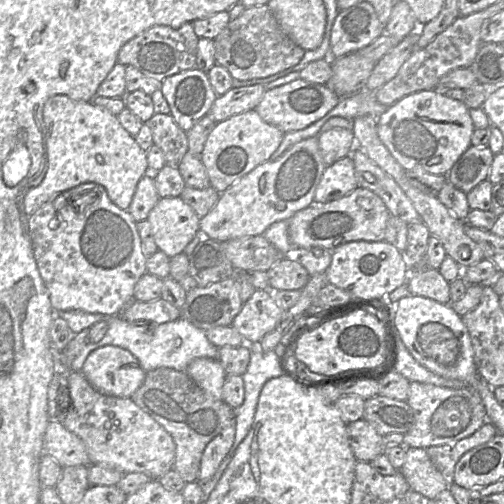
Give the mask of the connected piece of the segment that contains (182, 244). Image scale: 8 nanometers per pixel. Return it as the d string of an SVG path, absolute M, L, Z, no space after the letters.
M180 196L159 198L147 220L158 250L169 258L182 253L200 228L200 217Z

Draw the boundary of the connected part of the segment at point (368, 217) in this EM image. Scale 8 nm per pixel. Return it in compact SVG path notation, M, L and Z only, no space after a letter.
M357 187L351 193L326 203L312 203L289 219L288 236L297 250L321 247L333 250L352 241L383 241L386 224L391 216L382 199L372 191Z

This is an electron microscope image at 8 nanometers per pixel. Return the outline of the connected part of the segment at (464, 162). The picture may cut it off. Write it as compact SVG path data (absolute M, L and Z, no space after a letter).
M471 145L447 173L447 180L467 194L480 182L488 180L493 159L494 154L488 145Z

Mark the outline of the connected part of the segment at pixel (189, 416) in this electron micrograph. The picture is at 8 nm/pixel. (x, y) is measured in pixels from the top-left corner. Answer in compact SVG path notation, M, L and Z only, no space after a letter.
M160 367L146 373L140 388L130 397L144 412L149 414L171 435L176 446L173 470L178 472L186 483L199 479L200 464L206 446L226 427L235 424L236 410L223 399L215 399L203 391L185 371Z

